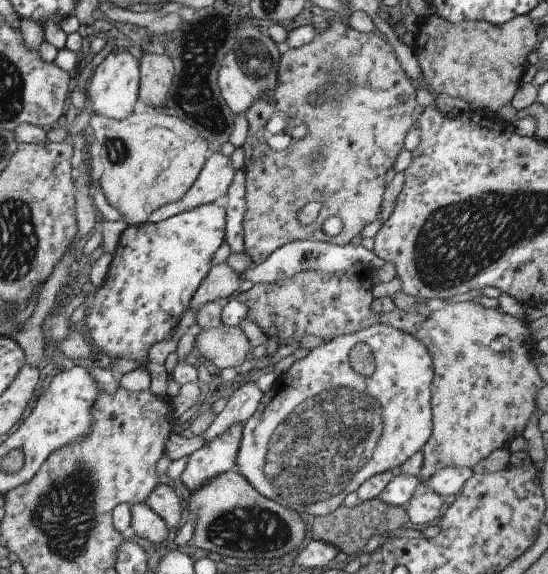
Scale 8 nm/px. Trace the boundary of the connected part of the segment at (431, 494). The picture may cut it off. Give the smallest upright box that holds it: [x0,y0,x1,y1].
[405,488,444,524]

